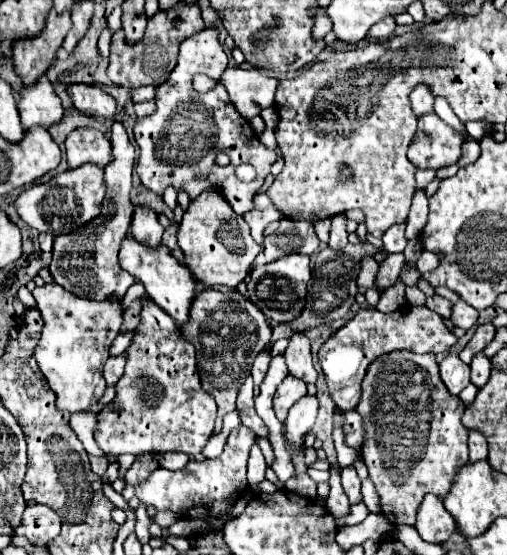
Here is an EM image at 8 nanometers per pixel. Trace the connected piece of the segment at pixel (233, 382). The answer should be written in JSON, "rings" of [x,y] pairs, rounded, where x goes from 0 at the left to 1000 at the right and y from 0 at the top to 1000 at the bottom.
{"rings":[[[404,519],[385,530],[385,544],[377,544],[373,577],[353,587],[353,598],[361,602],[361,609],[369,609],[369,616],[385,623],[396,695],[400,703],[412,703],[412,710],[428,724],[432,739],[420,775],[420,786],[428,786],[436,778],[440,750],[464,739],[471,699],[479,685],[495,674],[495,656],[503,641],[523,627],[535,609],[535,587],[523,566],[467,523],[436,526],[424,519]]]}

